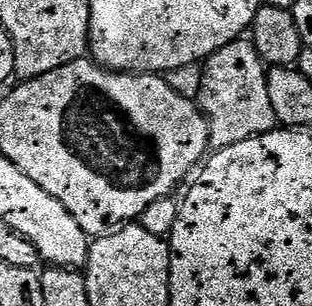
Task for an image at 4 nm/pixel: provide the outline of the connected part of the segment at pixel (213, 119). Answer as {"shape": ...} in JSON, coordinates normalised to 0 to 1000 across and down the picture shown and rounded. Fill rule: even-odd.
{"shape":[[[779,121],[718,147],[718,160],[654,196],[647,225],[647,275],[635,284],[628,333],[667,395],[673,480],[686,493],[724,487],[731,474],[795,467],[808,448],[894,412],[872,327],[859,320],[856,209],[821,173],[798,124]]]}

